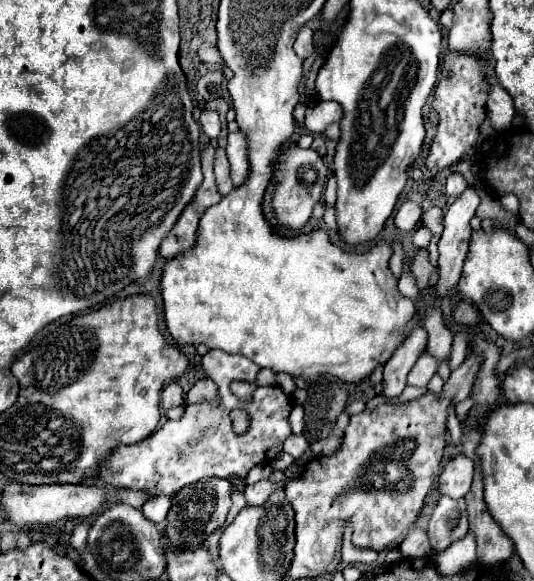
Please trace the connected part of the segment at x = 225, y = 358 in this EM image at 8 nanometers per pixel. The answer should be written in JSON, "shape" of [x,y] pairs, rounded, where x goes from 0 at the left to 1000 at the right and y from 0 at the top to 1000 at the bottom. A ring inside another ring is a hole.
{"shape":[[[393,602],[378,613],[375,633],[386,651],[408,664],[408,695],[356,695],[345,702],[337,723],[315,723],[277,754],[243,768],[217,768],[202,778],[202,788],[184,802],[184,823],[213,840],[232,843],[270,843],[285,857],[322,854],[341,836],[360,833],[375,823],[461,823],[472,802],[509,795],[524,778],[532,757],[547,747],[539,716],[551,699],[547,682],[524,664],[479,664],[464,692],[449,692],[434,675],[434,654],[457,654],[464,661],[479,657],[483,630],[457,616],[438,613],[419,602]],[[461,702],[472,713],[472,733],[457,750],[434,744],[431,706]]]}

